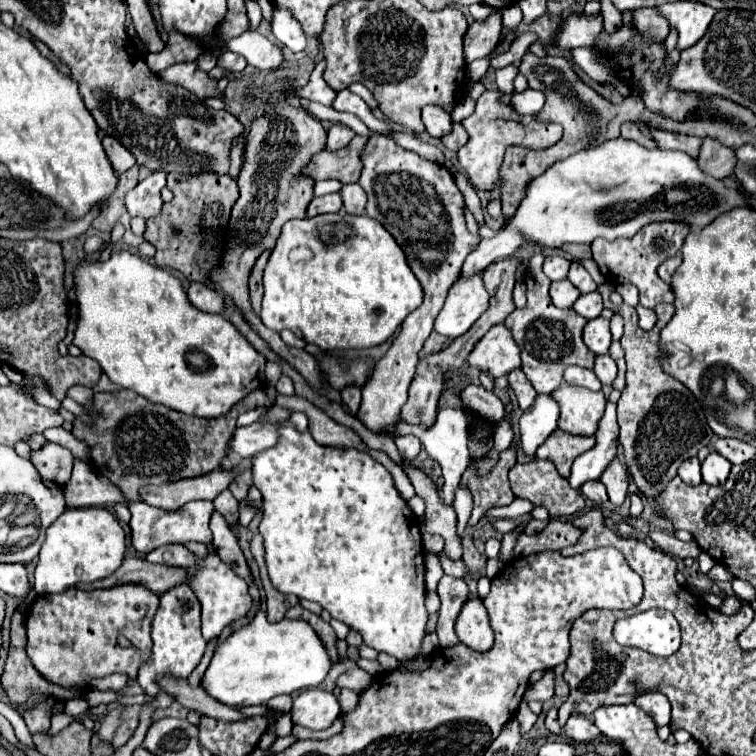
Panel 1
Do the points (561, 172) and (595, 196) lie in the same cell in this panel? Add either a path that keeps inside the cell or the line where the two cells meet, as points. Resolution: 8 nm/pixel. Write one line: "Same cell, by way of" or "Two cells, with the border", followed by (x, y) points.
Same cell, by way of (579, 183)

